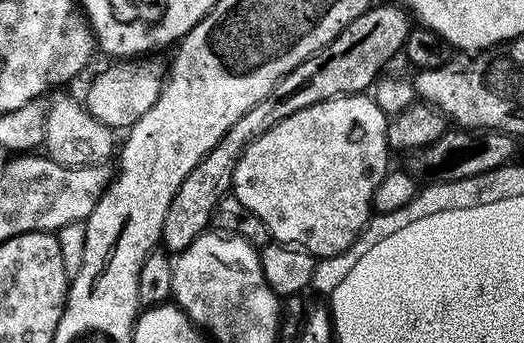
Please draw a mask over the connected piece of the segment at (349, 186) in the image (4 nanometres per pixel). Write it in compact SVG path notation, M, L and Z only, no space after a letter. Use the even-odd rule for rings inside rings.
M369 94L336 96L330 100L319 102L315 106L307 106L307 110L299 110L295 114L291 114L291 118L283 118L271 130L267 130L267 134L260 136L252 146L245 149L244 154L239 158L239 166L235 170L235 178L233 179L235 199L245 209L246 213L252 214L256 219L264 222L270 237L276 243L306 248L312 256L318 258L339 255L352 246L374 215L372 196L375 194L376 187L383 182L385 174L391 168L391 163L389 163L391 149L387 142L388 125L385 112L380 109L374 97Z

